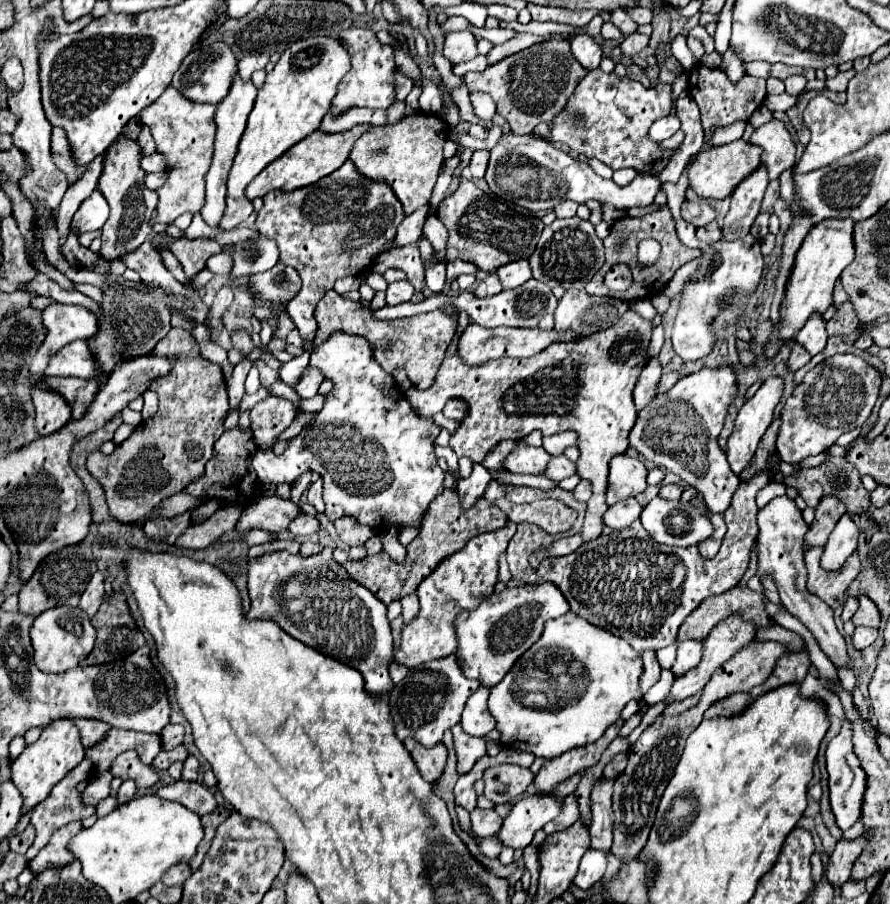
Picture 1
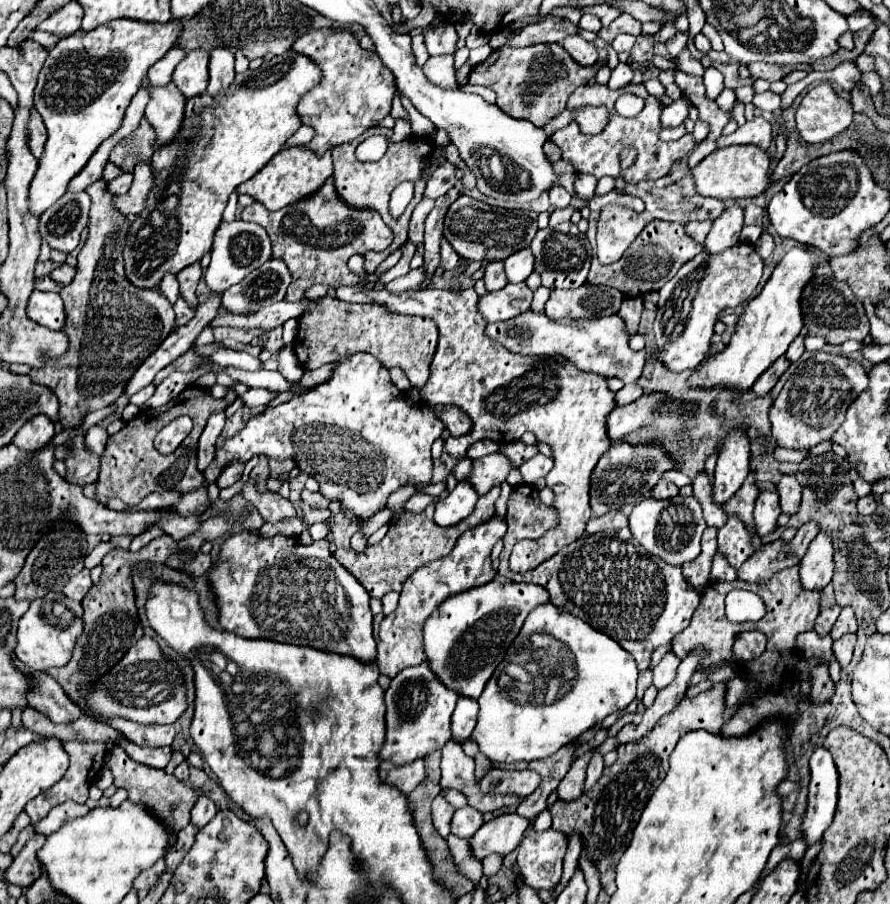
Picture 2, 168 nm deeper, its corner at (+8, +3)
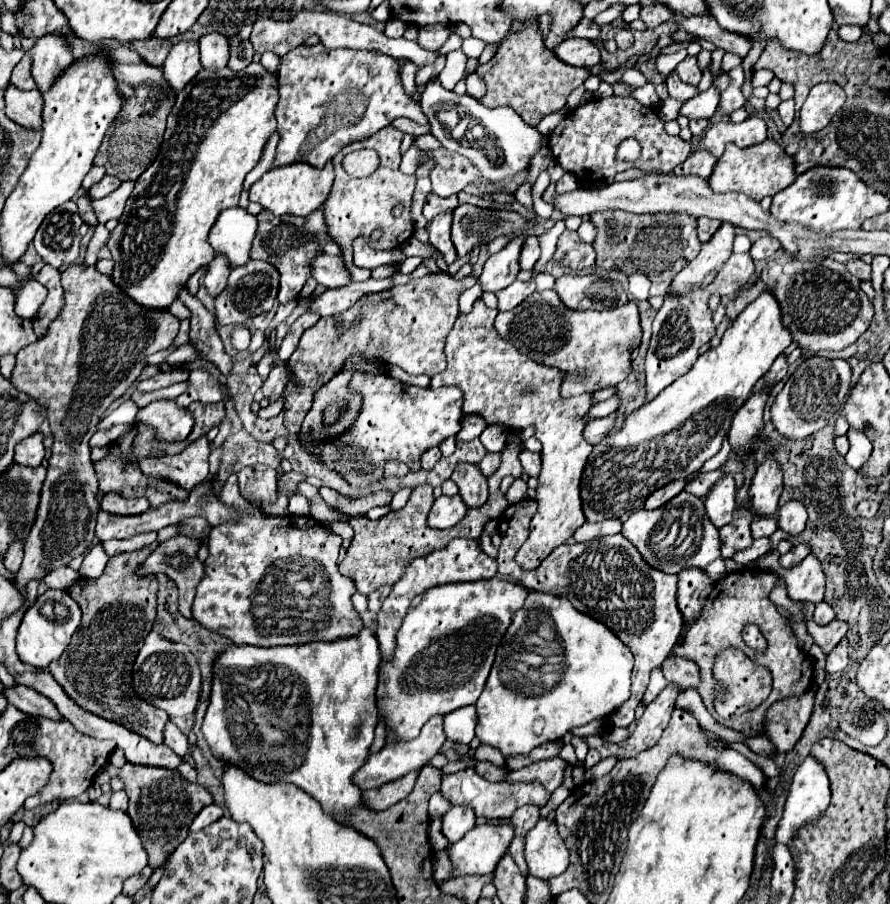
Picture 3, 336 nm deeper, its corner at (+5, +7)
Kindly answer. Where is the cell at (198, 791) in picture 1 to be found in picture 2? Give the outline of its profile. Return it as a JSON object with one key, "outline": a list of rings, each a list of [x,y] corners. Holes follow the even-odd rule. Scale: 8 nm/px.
{"outline":[[[197,796],[195,806],[191,810],[191,818],[193,818],[195,826],[203,828],[215,814],[217,814],[217,806],[213,804],[213,800],[207,796]]]}

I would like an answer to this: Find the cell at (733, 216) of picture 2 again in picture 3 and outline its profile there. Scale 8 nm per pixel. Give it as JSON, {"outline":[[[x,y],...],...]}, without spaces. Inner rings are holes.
{"outline":[[[722,224],[716,236],[710,242],[702,244],[698,258],[694,258],[682,272],[676,274],[676,278],[670,284],[670,292],[686,294],[692,286],[704,288],[706,284],[710,284],[732,254],[734,232],[736,228],[732,224]]]}

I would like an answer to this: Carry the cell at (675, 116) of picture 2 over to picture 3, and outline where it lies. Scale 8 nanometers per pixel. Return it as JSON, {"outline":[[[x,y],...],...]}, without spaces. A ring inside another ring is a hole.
{"outline":[[[710,86],[706,92],[690,98],[690,100],[682,106],[680,114],[686,116],[688,120],[692,120],[692,118],[706,118],[706,120],[708,120],[708,118],[712,118],[712,116],[716,114],[718,102],[720,102],[720,94],[716,92],[714,86]]]}

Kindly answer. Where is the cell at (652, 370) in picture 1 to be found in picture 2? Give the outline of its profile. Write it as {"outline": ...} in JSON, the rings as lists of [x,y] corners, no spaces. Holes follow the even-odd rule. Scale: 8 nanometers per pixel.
{"outline":[[[527,310],[521,316],[511,318],[507,322],[487,324],[485,332],[491,340],[509,348],[509,352],[527,354],[527,356],[541,356],[541,354],[563,356],[585,372],[597,372],[605,378],[617,376],[625,384],[633,384],[639,380],[643,364],[647,360],[647,350],[635,352],[629,348],[629,334],[625,332],[623,320],[617,314],[593,320],[569,320],[569,318],[551,320],[545,314],[535,314],[533,310]]]}

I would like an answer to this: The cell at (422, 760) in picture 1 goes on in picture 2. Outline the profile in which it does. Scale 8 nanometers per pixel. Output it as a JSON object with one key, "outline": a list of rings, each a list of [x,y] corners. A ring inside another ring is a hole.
{"outline":[[[419,758],[419,760],[413,760],[411,764],[403,764],[403,766],[391,764],[391,760],[381,762],[379,776],[383,776],[385,782],[395,784],[403,794],[409,794],[425,778],[425,760]]]}

